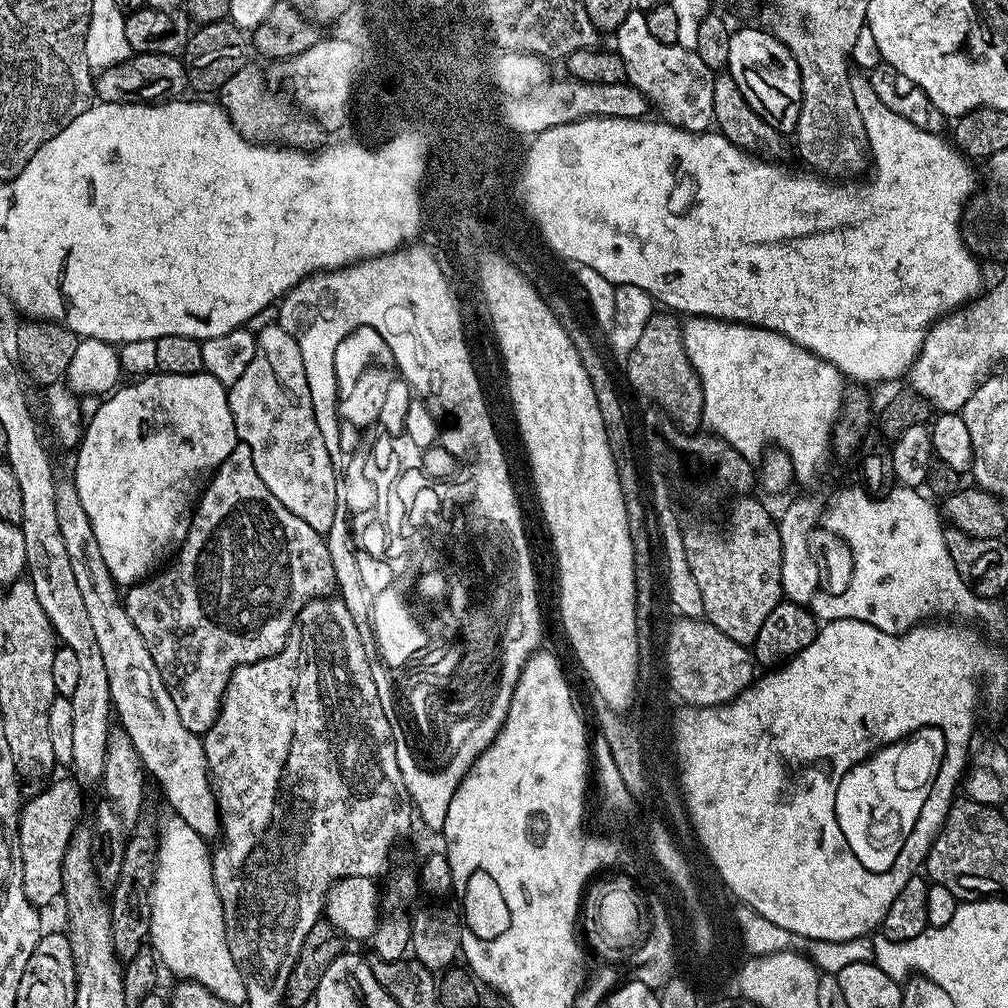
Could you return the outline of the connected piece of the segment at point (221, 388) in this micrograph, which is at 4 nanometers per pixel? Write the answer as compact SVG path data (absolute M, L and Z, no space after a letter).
M157 371L153 375L141 376L135 382L130 383L134 384L126 385L127 383L125 383L123 386L117 387L107 398L102 399L98 414L94 414L94 418L87 421L86 427L83 429L83 439L78 445L78 466L74 477L82 507L86 510L90 526L93 527L94 536L98 540L98 550L102 550L102 558L106 562L113 580L120 586L131 586L149 579L157 567L155 564L159 560L165 559L164 561L167 561L170 553L179 549L188 536L194 505L202 495L201 486L207 485L210 473L219 468L222 462L226 462L226 458L238 443L234 418L230 414L230 406L228 405L228 388L222 382L218 382L218 378L208 375L205 371L189 376Z

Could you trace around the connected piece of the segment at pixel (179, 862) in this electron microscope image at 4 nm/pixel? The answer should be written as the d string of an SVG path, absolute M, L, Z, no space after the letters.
M168 810L168 811L165 811L165 813L166 813L165 816L162 817L160 820L160 824L158 820L158 843L156 846L156 873L154 874L154 886L152 887L152 897L150 898L150 930L148 931L148 940L150 941L151 951L156 953L159 963L163 965L163 967L165 964L165 966L168 967L169 970L172 971L174 975L180 976L176 978L187 978L189 980L195 980L197 984L206 986L212 993L215 994L215 996L217 996L218 998L222 998L226 1002L230 1002L231 1004L233 1004L233 1006L243 1005L246 1000L246 997L244 995L244 973L241 972L240 969L235 966L229 966L229 968L227 968L227 966L224 965L224 956L226 960L226 953L229 951L229 948L230 948L228 944L228 923L224 920L224 903L220 901L220 895L218 894L218 890L216 889L216 879L214 878L214 870L212 869L212 858L210 855L210 847L208 848L209 841L205 839L205 837L200 836L198 834L198 830L194 830L194 826L186 826L186 822L182 819L182 817L176 815L175 812Z

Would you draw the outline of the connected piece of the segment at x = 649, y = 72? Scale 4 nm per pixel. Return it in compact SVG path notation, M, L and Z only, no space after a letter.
M633 10L622 18L622 26L616 28L614 39L614 51L622 58L627 83L633 84L667 123L688 132L707 132L713 127L714 72L698 58L695 50L678 43L658 42L658 38L650 34L644 12L640 10Z

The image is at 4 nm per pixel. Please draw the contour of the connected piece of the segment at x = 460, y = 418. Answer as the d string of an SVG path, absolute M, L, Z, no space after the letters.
M416 246L397 248L395 252L386 252L383 256L370 256L367 260L360 260L356 264L348 265L347 268L337 268L335 272L318 272L315 276L308 276L304 280L298 281L278 304L278 309L280 308L278 323L280 327L296 335L298 350L302 350L302 366L306 366L306 382L310 386L310 402L314 402L316 408L318 430L324 432L326 450L330 450L332 464L336 467L338 477L336 493L339 502L338 524L344 520L378 518L378 494L374 494L372 482L370 482L370 472L366 470L370 457L362 452L354 442L344 440L344 432L338 427L338 405L336 399L332 397L332 387L336 381L336 367L332 365L332 348L336 348L336 340L340 340L340 336L344 336L344 332L348 332L348 328L352 328L352 324L376 324L376 328L380 328L380 332L384 332L384 336L388 336L388 344L392 344L392 348L396 348L396 358L400 359L400 364L404 364L404 372L408 372L408 380L416 380L416 388L424 388L424 396L428 396L428 400L432 400L432 408L436 408L436 412L440 412L440 416L448 416L448 424L452 424L452 428L448 428L448 436L488 436L494 431L494 420L480 420L480 404L486 399L486 393L484 393L483 386L480 385L480 376L476 373L475 366L472 365L474 353L464 340L464 320L460 316L460 311L456 305L456 297L452 295L451 287L447 278L442 274L442 270L438 270L438 259L434 255L433 249L423 246L412 247Z

